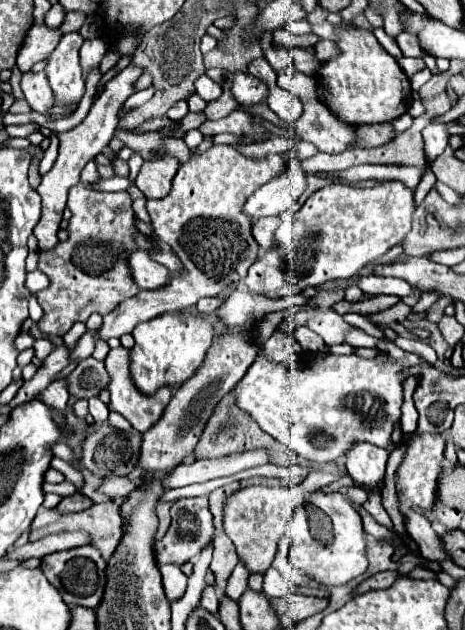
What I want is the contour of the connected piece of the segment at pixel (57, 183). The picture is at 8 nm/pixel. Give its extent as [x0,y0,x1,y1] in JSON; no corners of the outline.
[33,65,141,249]

